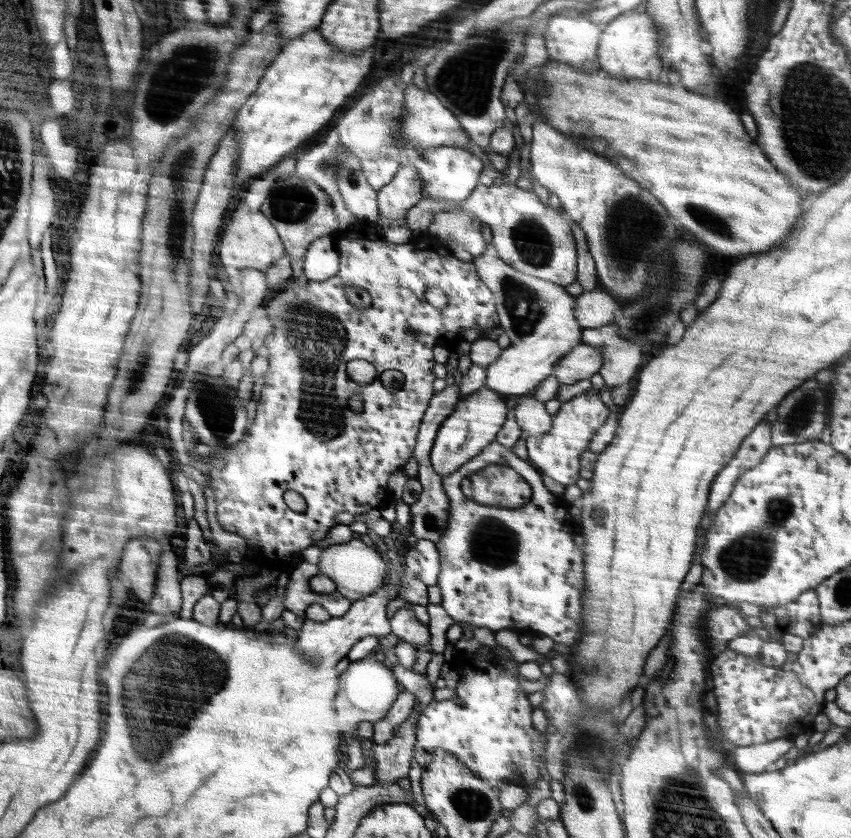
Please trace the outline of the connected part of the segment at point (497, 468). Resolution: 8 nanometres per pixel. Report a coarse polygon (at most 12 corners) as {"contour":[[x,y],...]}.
{"contour":[[490,464],[461,488],[470,500],[521,507],[532,494],[523,474]]}

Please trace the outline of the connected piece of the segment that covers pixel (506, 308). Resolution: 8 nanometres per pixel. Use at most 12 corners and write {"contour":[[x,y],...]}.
{"contour":[[473,263],[510,339],[484,386],[526,396],[581,345],[575,298],[506,264]]}

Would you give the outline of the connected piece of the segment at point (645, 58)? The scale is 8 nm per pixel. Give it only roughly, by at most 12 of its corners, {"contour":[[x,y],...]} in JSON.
{"contour":[[645,12],[618,15],[598,48],[619,79],[660,80],[659,34]]}

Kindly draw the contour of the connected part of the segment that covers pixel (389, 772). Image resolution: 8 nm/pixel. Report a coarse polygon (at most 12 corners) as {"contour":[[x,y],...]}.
{"contour":[[419,701],[385,745],[373,745],[375,783],[408,777]]}

